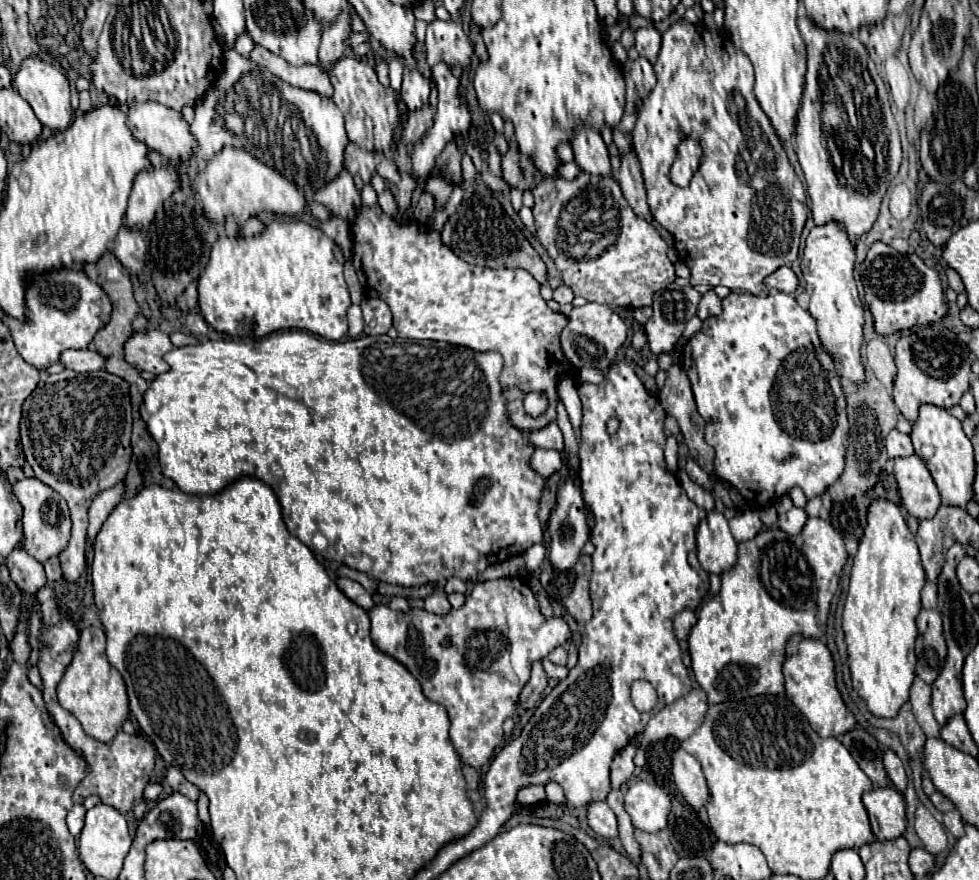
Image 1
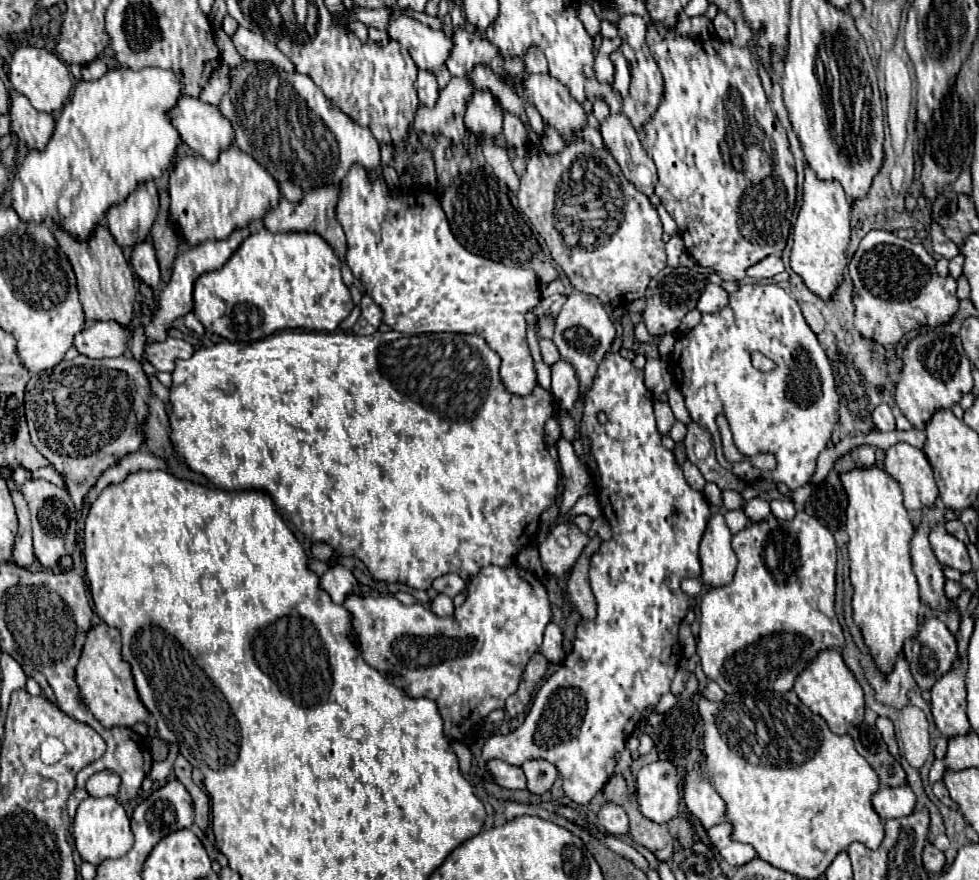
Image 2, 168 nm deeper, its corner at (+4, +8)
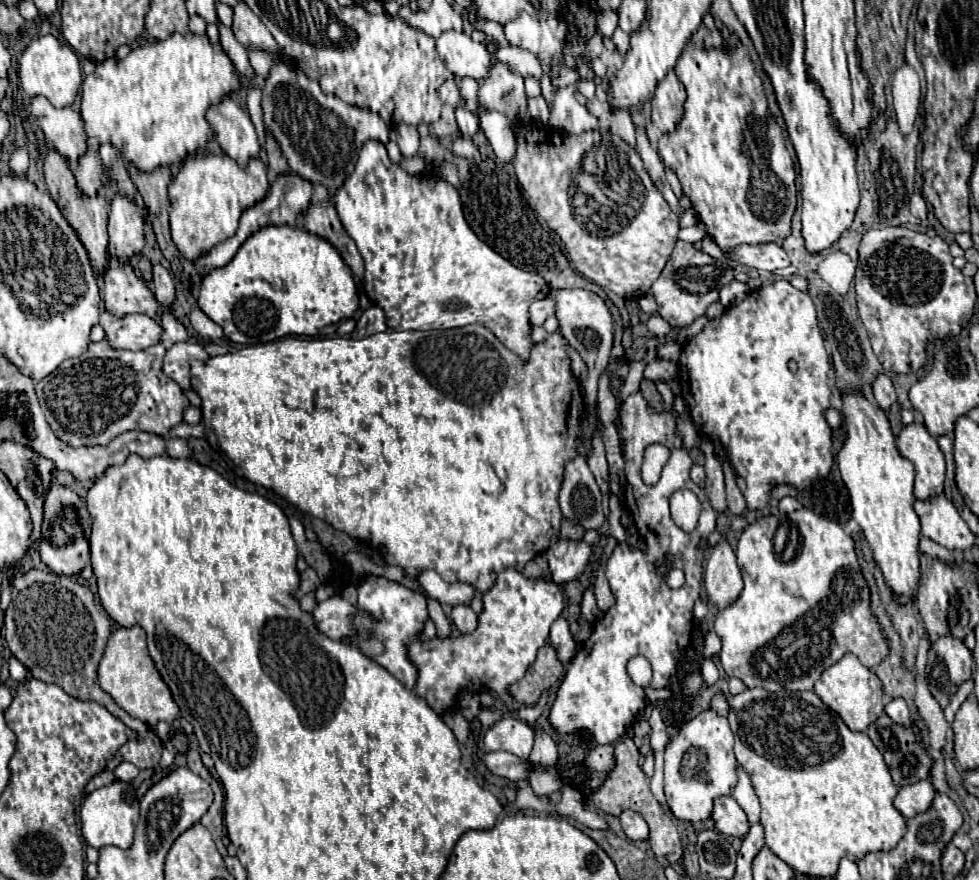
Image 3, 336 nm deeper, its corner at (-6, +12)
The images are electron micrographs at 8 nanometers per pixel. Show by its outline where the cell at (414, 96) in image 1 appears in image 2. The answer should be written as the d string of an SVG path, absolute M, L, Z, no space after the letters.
M419 70L417 72L417 80L415 80L415 92L419 96L419 102L423 106L433 106L435 100L437 100L437 80L435 80L435 74L433 72L425 72L425 70Z

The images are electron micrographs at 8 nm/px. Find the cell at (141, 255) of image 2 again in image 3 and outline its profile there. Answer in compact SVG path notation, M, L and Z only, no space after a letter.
M153 266L153 284L155 284L155 298L163 308L171 308L175 302L175 284L171 274L161 266Z

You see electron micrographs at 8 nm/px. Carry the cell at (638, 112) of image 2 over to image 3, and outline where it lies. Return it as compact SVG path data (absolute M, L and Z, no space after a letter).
M673 70L669 71L667 78L659 82L653 98L651 98L651 114L653 124L661 132L673 132L683 116L683 100L687 98L683 82L677 78Z

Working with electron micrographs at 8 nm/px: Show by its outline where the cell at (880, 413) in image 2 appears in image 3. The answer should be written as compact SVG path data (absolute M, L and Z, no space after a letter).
M879 372L877 378L873 380L873 394L875 394L875 400L881 408L889 408L893 402L897 402L897 394L891 384L891 378L883 372Z

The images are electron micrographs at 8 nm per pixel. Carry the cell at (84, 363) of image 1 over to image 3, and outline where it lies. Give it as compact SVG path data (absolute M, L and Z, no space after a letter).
M103 310L99 324L103 326L111 346L125 350L145 350L155 346L163 334L161 324L143 314L129 314L117 320L107 310Z

